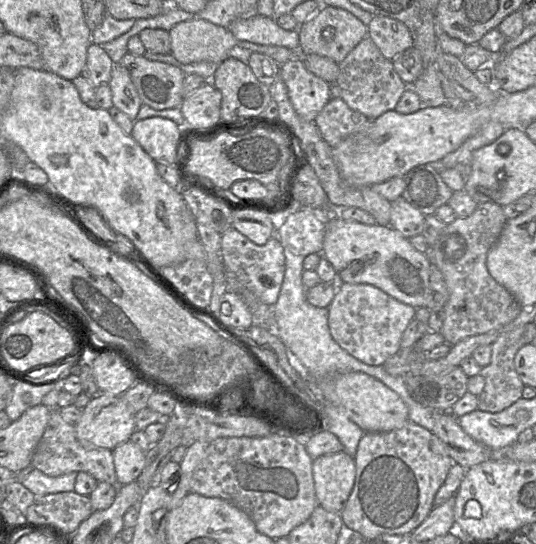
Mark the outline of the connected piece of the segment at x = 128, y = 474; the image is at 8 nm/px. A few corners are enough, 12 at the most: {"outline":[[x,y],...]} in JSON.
{"outline":[[128,440],[112,450],[117,485],[136,481],[145,452]]}

